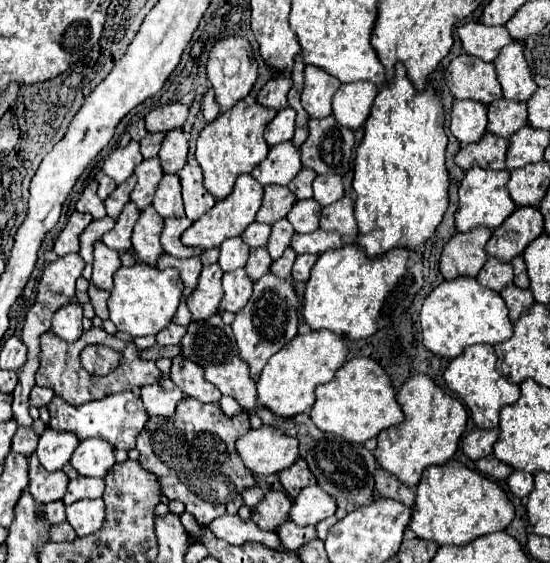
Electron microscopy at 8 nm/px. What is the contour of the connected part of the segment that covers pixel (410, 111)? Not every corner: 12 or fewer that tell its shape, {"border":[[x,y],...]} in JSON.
{"border":[[406,67],[356,149],[356,245],[422,251],[448,209],[440,97]]}

